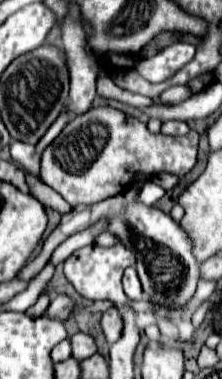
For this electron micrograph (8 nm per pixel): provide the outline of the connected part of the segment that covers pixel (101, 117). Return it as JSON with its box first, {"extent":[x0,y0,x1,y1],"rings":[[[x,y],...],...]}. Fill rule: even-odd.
{"extent":[40,107,198,207],"rings":[[[94,107],[86,115],[74,117],[46,147],[40,161],[40,181],[58,191],[72,207],[94,205],[122,193],[138,173],[166,171],[184,177],[196,165],[198,137],[196,131],[184,137],[152,135],[144,123],[118,109]]]}

